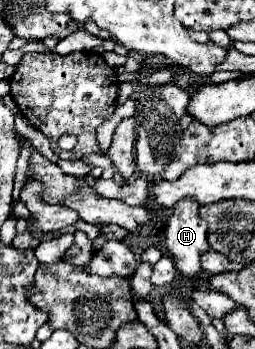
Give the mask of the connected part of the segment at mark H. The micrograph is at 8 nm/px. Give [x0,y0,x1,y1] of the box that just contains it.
[165,200,209,276]

